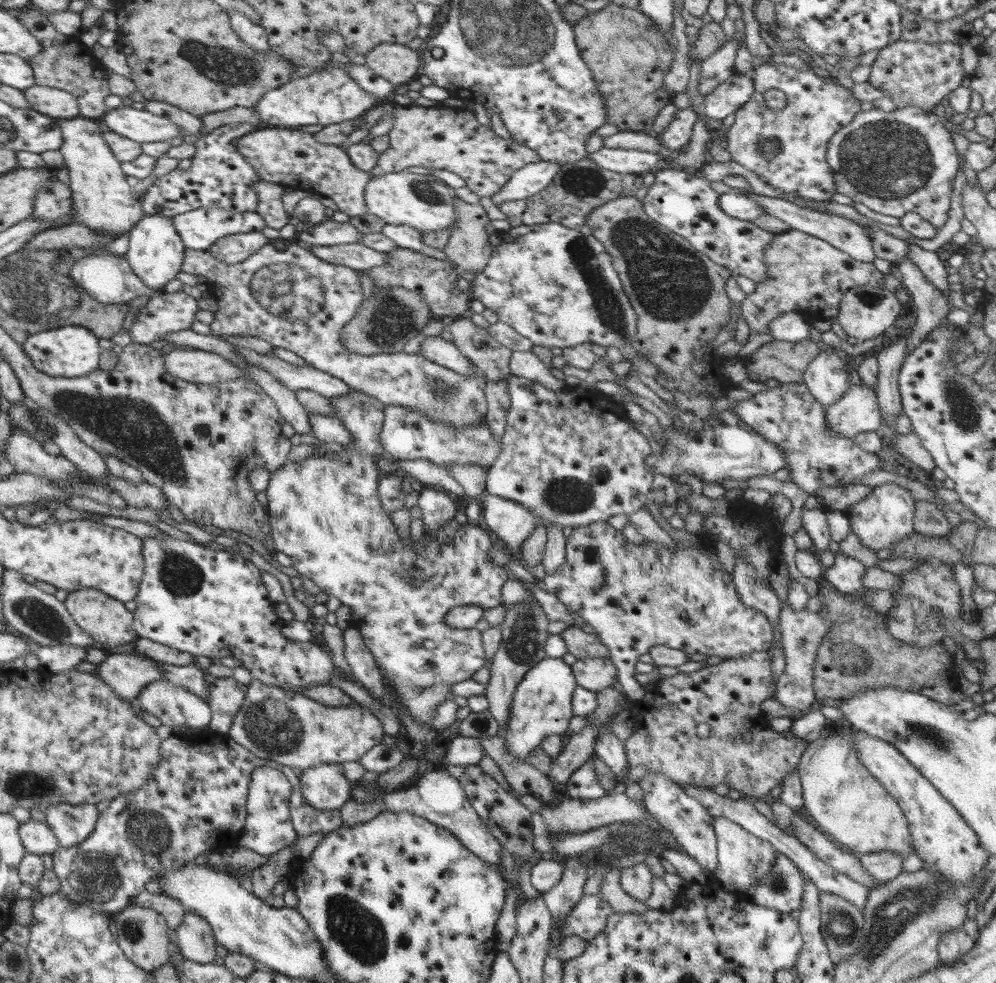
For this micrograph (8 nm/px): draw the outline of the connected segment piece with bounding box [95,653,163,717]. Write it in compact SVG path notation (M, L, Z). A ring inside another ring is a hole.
M109 654L106 660L98 665L95 676L104 684L107 685L120 699L128 700L131 703L129 708L132 713L138 716L144 716L139 703L136 702L137 695L150 682L163 678L163 670L157 662L153 662L150 658L143 656L135 656L135 654Z

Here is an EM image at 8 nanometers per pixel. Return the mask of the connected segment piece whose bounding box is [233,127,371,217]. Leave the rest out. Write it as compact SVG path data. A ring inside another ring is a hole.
M276 127L252 130L233 142L262 181L334 199L338 211L348 217L367 213L364 194L371 175L355 168L348 152L340 146L320 144L314 134L299 129Z

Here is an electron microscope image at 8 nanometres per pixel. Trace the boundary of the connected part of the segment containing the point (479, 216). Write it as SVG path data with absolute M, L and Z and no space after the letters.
M456 196L453 201L457 220L450 230L449 242L442 252L460 271L477 275L484 270L492 253L489 236L485 232L489 218L480 203L468 205Z

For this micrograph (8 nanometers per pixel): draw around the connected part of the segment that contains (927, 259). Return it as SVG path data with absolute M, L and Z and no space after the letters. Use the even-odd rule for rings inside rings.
M908 243L911 246L909 259L924 273L924 276L934 287L940 289L946 297L950 293L948 282L948 272L946 272L946 262L942 262L935 252L928 252L917 245Z

